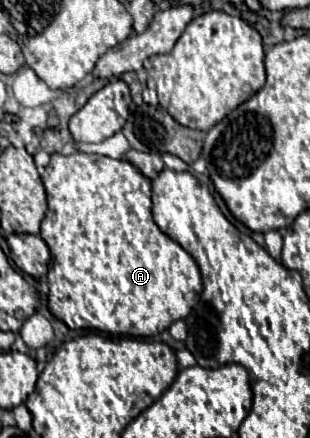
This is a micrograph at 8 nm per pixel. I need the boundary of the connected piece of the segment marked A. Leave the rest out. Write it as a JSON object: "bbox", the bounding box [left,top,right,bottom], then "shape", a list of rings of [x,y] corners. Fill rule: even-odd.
{"bbox":[41,153,203,337],"shape":[[[55,153],[51,155],[51,163],[47,165],[43,173],[43,185],[47,191],[47,201],[49,201],[49,211],[41,223],[41,237],[47,243],[51,253],[49,262],[47,281],[49,284],[49,311],[58,320],[67,323],[71,330],[92,329],[100,333],[129,337],[153,337],[159,335],[161,331],[169,329],[171,323],[187,317],[193,309],[193,305],[199,301],[199,295],[203,291],[201,285],[201,273],[195,263],[195,259],[173,239],[169,239],[153,221],[151,217],[151,183],[139,173],[137,167],[133,167],[129,161],[123,159],[111,159],[103,155],[89,155],[89,153],[73,153],[73,155],[61,155]]]}

